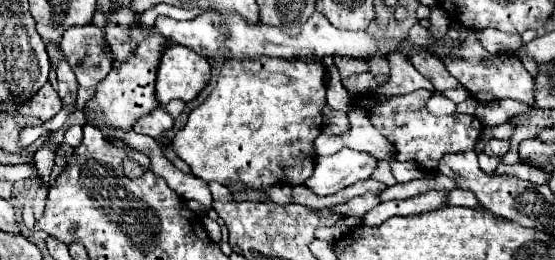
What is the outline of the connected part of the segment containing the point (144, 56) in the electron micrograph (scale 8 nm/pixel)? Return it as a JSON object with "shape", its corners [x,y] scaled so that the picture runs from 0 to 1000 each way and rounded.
{"shape":[[[243,119],[243,135],[236,142],[240,142],[236,158],[193,158],[204,204],[204,273],[186,312],[178,312],[171,373],[153,404],[153,419],[178,412],[189,435],[193,473],[222,504],[240,496],[250,450],[286,412],[283,373],[279,373],[279,281],[283,281],[286,219],[294,212],[294,188],[308,173],[283,119],[272,119],[272,127]]]}

